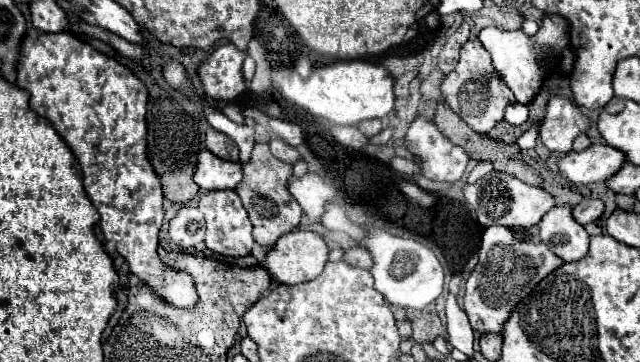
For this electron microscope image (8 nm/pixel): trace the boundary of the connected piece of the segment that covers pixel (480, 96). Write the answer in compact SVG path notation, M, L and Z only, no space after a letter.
M468 40L460 50L460 62L454 72L442 78L442 96L450 104L450 108L478 134L488 134L498 122L504 120L504 110L510 104L516 104L514 92L502 84L498 72L494 72L492 60L488 52L478 50L478 40Z

